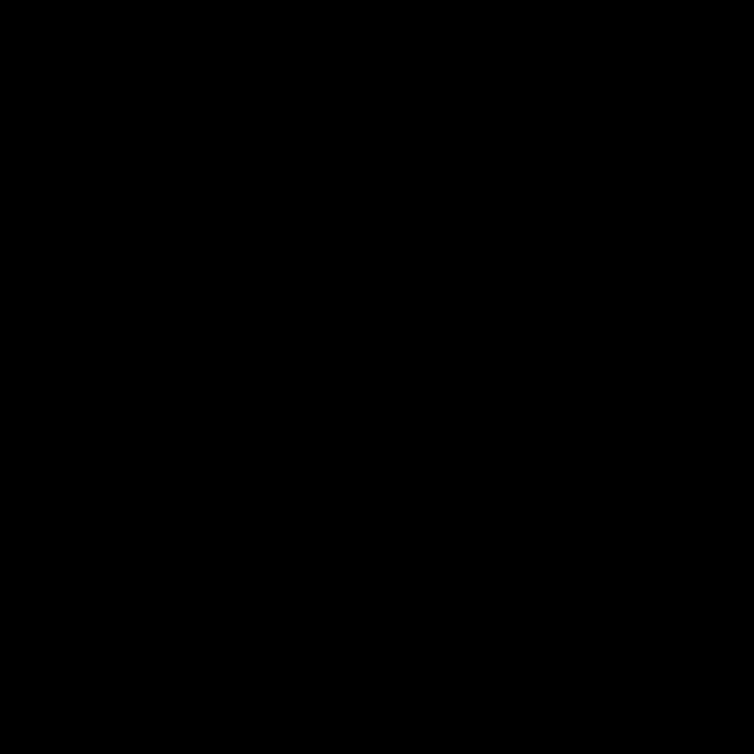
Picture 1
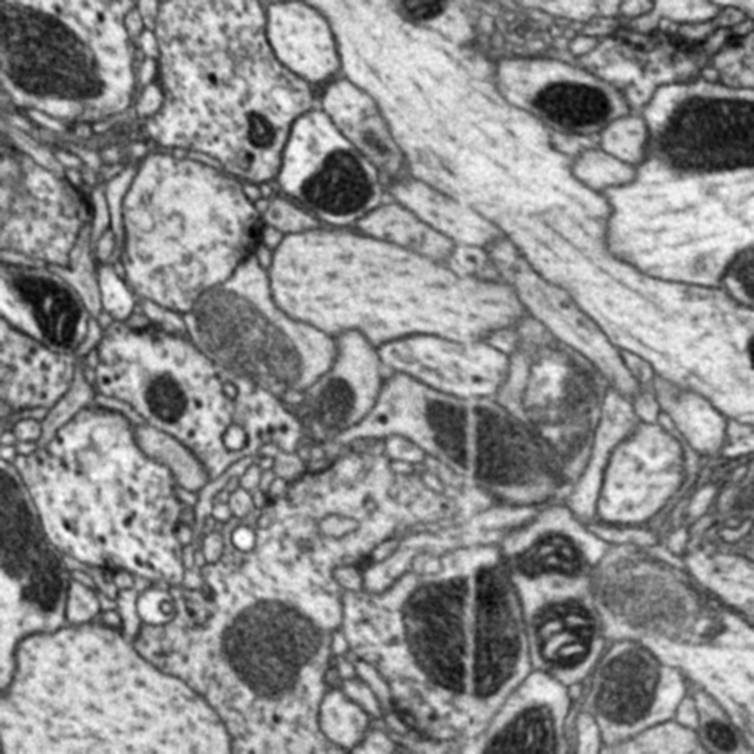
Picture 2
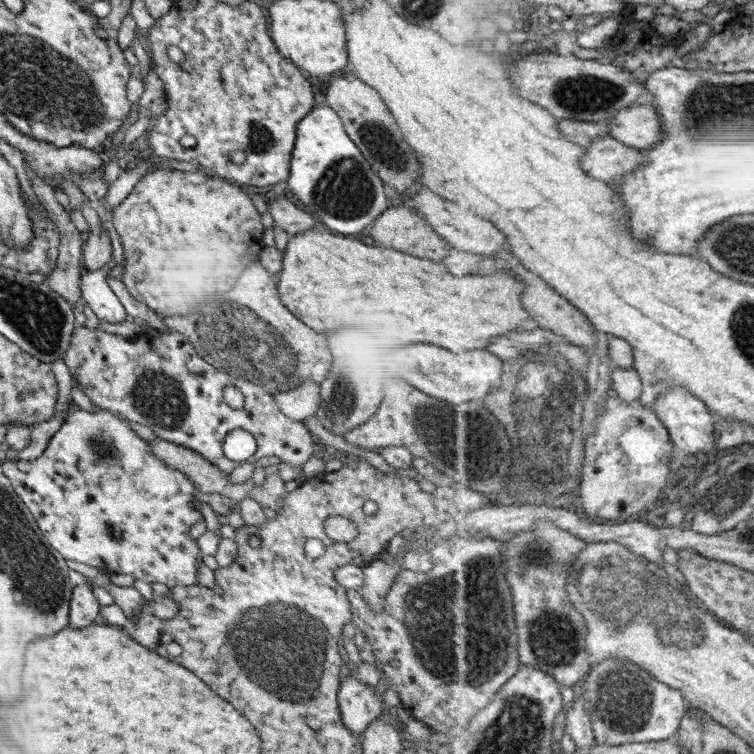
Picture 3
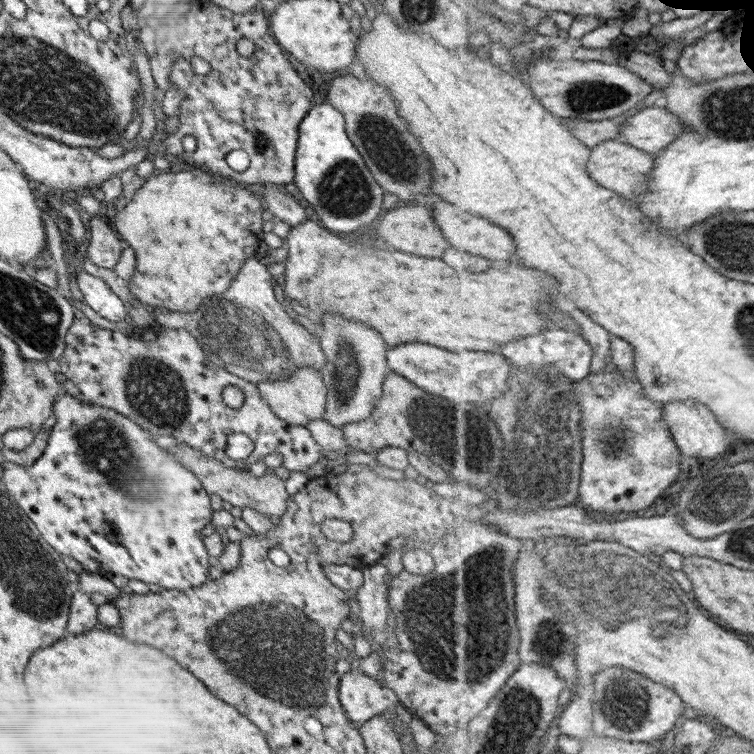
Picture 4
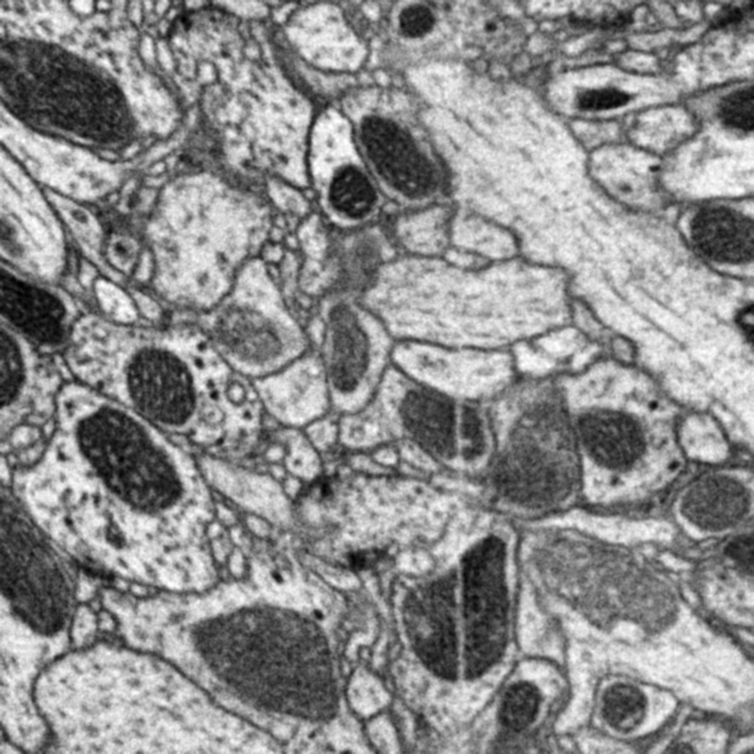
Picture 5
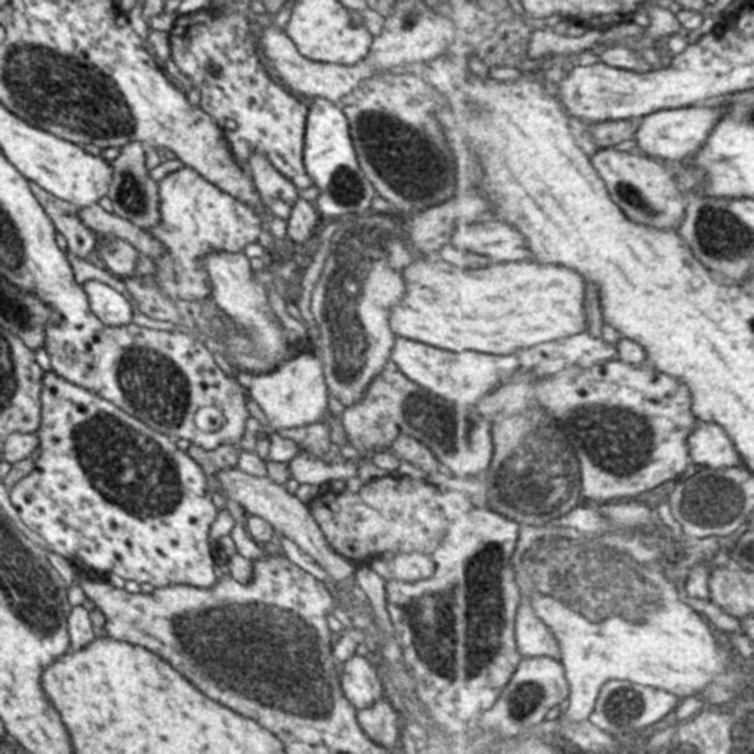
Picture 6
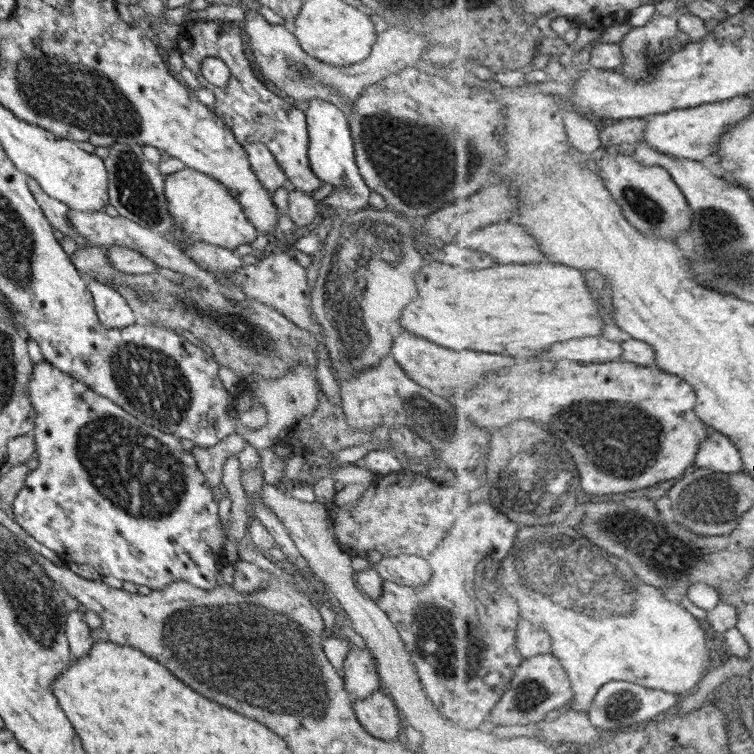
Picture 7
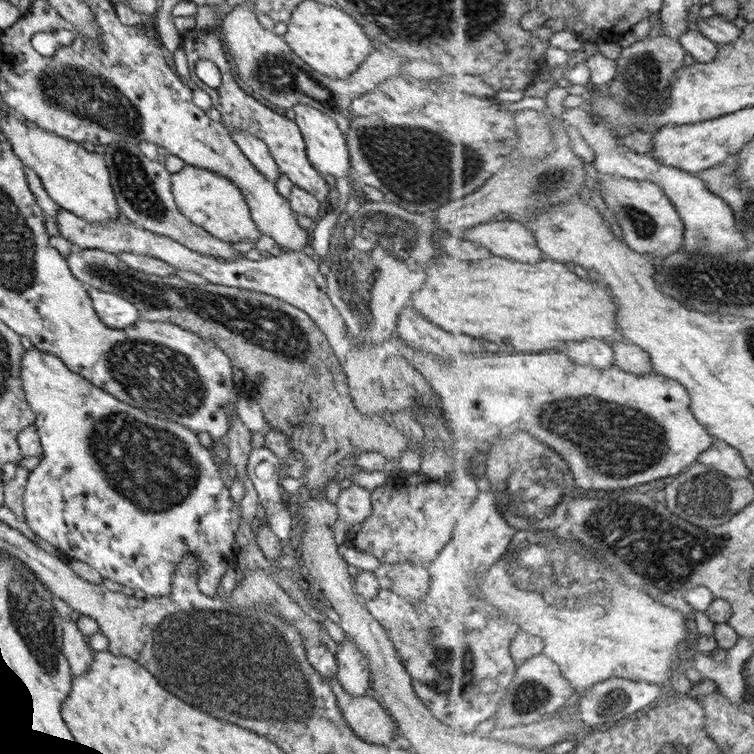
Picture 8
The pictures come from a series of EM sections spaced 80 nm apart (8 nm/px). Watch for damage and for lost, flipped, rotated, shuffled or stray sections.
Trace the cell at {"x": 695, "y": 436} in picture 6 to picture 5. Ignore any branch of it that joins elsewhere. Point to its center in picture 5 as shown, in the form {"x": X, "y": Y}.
{"x": 704, "y": 439}

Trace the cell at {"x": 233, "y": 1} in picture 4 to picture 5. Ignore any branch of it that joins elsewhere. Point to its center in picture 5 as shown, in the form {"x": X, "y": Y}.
{"x": 246, "y": 8}

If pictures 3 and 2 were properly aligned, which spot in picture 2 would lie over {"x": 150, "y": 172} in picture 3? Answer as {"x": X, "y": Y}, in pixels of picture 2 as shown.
{"x": 157, "y": 158}

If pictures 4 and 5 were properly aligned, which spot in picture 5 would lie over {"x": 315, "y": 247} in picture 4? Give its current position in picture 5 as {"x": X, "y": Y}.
{"x": 323, "y": 248}

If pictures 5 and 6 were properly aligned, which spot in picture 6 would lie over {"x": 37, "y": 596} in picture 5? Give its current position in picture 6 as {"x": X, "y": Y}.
{"x": 34, "y": 593}

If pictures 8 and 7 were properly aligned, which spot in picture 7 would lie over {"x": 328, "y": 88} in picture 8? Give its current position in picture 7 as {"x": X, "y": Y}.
{"x": 340, "y": 81}

